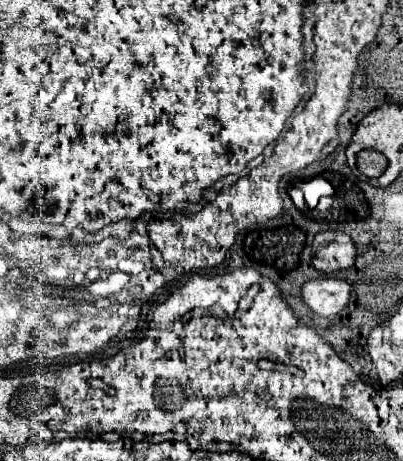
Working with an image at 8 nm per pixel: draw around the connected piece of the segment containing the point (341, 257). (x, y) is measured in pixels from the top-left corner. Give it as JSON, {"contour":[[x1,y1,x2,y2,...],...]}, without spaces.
{"contour":[[327,230,313,240,313,266,323,274,351,268,355,254,355,244,345,232]]}

